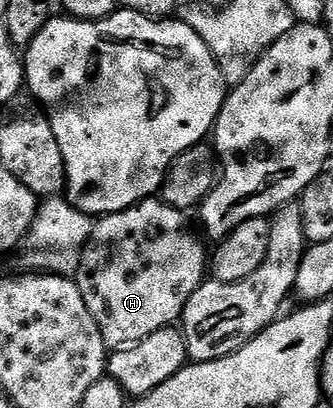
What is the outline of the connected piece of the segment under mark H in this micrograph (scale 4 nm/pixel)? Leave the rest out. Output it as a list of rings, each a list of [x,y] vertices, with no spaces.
[[[151,197],[142,200],[142,202],[132,205],[123,211],[117,211],[111,215],[103,215],[97,220],[92,229],[92,233],[86,242],[86,248],[82,251],[82,260],[78,266],[76,282],[80,293],[84,297],[84,305],[88,305],[88,313],[92,313],[92,317],[96,321],[96,325],[100,329],[100,333],[104,337],[104,341],[114,349],[122,349],[132,343],[138,343],[144,337],[148,337],[156,329],[161,327],[169,327],[177,324],[182,318],[182,310],[186,308],[186,303],[192,297],[192,293],[196,293],[196,289],[207,278],[208,275],[208,251],[202,248],[203,240],[193,235],[186,228],[187,216],[179,211],[177,207],[169,207],[163,203],[161,198]]]

